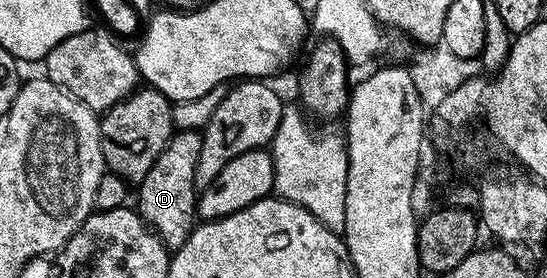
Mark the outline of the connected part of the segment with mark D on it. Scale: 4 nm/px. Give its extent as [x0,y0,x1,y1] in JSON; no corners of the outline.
[138,129,202,251]

